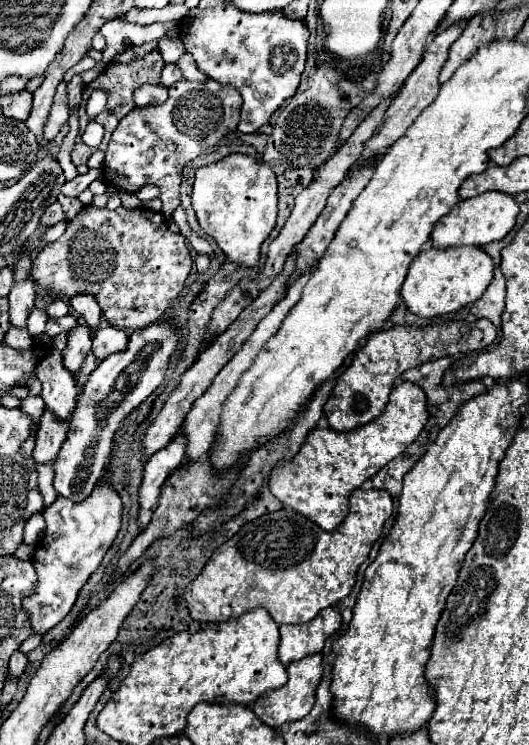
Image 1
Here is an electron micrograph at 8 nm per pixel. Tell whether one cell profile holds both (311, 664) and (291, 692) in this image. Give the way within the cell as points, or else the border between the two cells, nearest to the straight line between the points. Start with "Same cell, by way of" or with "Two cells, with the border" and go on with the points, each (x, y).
Same cell, by way of (293, 677)

